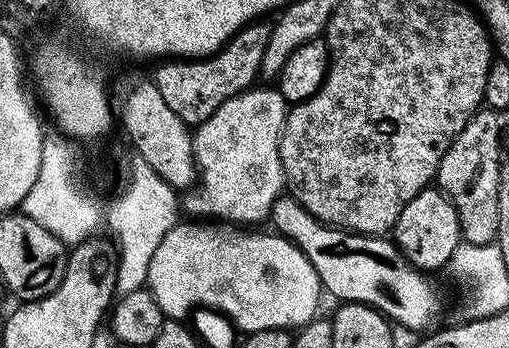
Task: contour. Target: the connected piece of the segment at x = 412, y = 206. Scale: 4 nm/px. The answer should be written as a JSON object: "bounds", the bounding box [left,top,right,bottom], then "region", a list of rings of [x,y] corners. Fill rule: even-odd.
{"bounds":[391,186,462,274],"region":[[[430,186],[415,194],[415,198],[403,206],[403,214],[399,214],[399,222],[395,222],[391,239],[416,268],[426,274],[433,274],[436,268],[444,264],[446,267],[452,261],[457,245],[462,243],[459,214],[444,192]]]}

